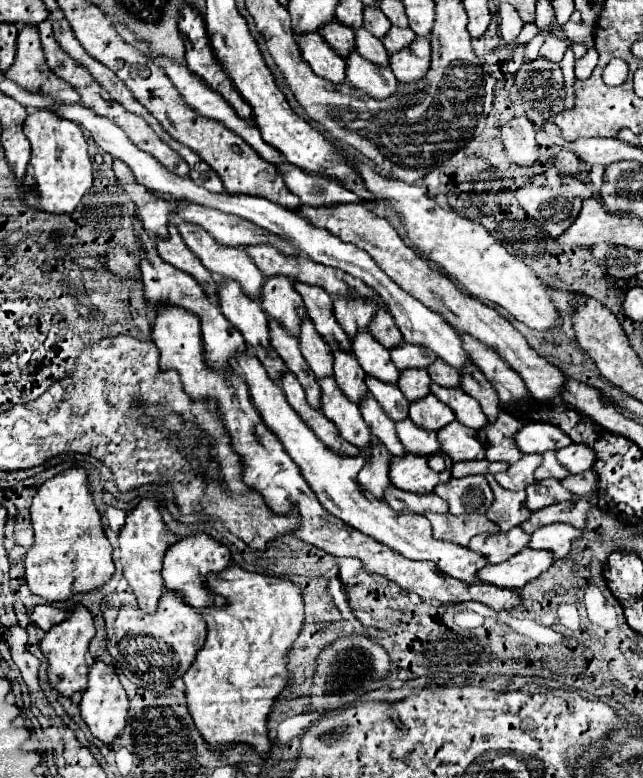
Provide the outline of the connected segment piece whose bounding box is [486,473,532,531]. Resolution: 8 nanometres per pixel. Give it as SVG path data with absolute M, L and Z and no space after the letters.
M486 475L486 481L494 493L494 503L492 507L486 511L486 515L502 529L502 531L510 531L512 527L520 525L522 521L526 521L532 513L526 509L526 493L524 491L508 491L504 487L500 487L494 479L494 475Z

